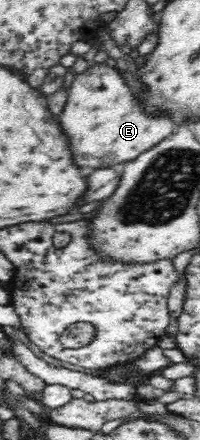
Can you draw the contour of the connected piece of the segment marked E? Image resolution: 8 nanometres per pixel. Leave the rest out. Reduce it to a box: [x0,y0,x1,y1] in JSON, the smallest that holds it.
[60,63,176,168]

